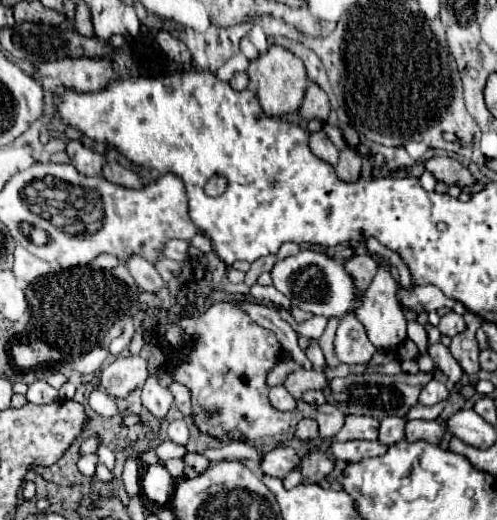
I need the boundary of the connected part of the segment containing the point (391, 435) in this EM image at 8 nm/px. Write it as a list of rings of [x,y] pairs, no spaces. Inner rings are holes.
[[[395,416],[383,418],[381,428],[379,428],[379,442],[391,446],[403,440],[403,432],[405,432],[403,428],[405,428],[405,418],[395,418]]]

